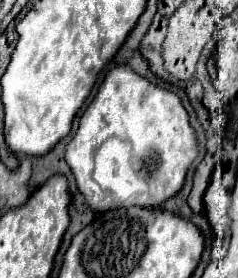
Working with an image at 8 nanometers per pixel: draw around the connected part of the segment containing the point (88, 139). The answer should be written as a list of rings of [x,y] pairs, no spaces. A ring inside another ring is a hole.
[[[122,65],[106,73],[102,85],[98,87],[96,97],[82,113],[80,127],[66,145],[66,163],[70,165],[76,177],[78,191],[86,199],[84,203],[92,211],[108,211],[108,207],[118,209],[132,205],[140,207],[162,205],[166,199],[170,199],[182,189],[186,171],[194,161],[196,153],[198,149],[194,129],[188,121],[188,113],[180,97],[158,85],[152,85],[144,77],[136,75],[130,67]],[[110,137],[134,143],[134,149],[138,151],[138,169],[142,169],[142,175],[148,181],[146,193],[138,195],[136,199],[128,199],[120,205],[114,199],[108,199],[108,195],[104,195],[104,191],[100,191],[100,187],[96,187],[96,181],[92,179],[92,155],[96,155],[96,149]]]

